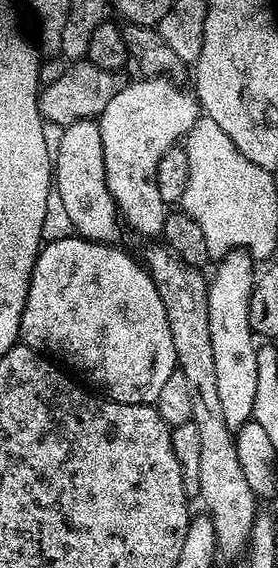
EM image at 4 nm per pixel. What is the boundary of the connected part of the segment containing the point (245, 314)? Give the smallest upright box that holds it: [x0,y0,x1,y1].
[209,249,259,431]

